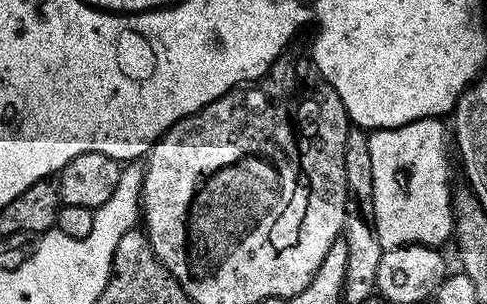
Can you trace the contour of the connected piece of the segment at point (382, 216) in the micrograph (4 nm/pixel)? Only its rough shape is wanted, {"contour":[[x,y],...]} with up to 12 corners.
{"contour":[[440,119],[369,136],[382,249],[454,235]]}

